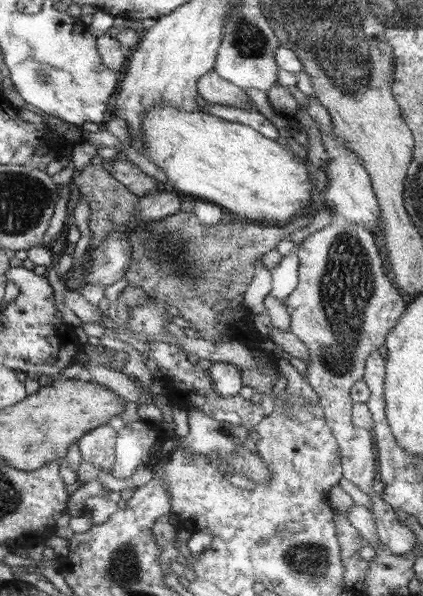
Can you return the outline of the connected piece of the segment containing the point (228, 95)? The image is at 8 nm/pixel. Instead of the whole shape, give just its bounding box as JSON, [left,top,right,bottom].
[199,70,255,111]

